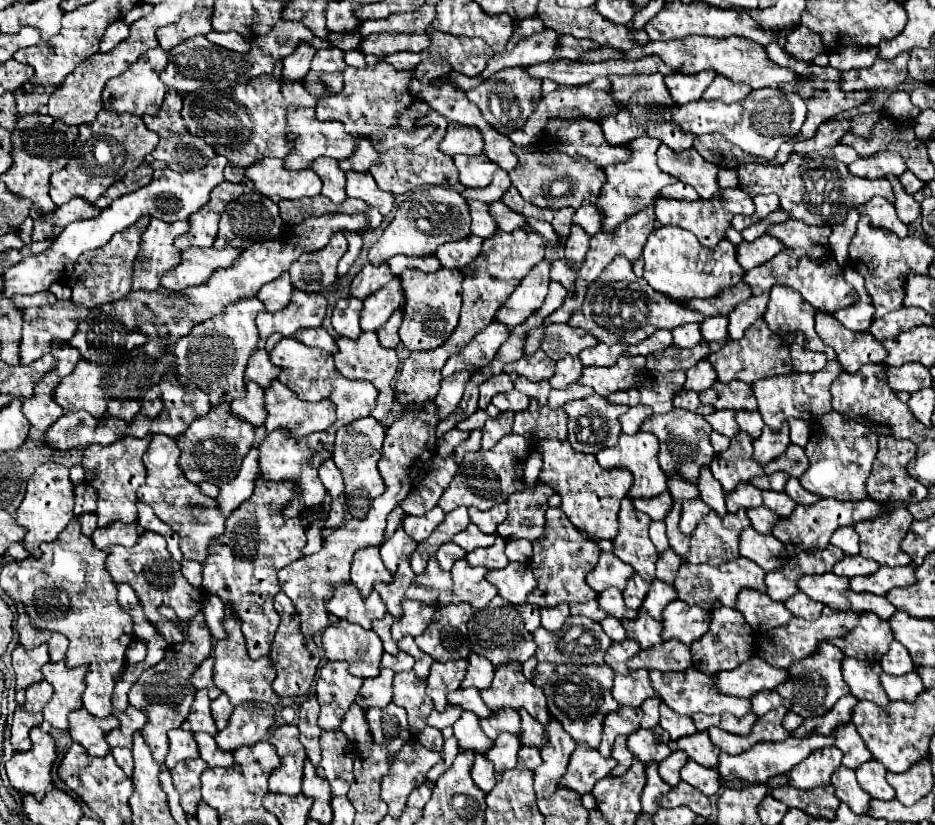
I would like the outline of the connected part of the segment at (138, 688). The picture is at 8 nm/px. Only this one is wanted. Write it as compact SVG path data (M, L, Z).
M194 632L192 634L192 644L182 642L182 644L172 644L166 650L166 656L160 664L156 664L152 670L146 670L140 676L140 682L136 682L136 686L132 686L128 698L130 704L134 708L142 708L148 716L146 726L142 728L142 734L146 738L146 744L152 750L154 760L160 764L162 770L166 770L164 766L164 754L168 752L168 730L172 728L180 728L184 718L188 718L190 708L192 708L192 698L196 694L196 690L192 690L192 686L188 686L188 678L192 676L192 670L196 670L196 666L210 656L212 652L212 638L208 638L208 632Z

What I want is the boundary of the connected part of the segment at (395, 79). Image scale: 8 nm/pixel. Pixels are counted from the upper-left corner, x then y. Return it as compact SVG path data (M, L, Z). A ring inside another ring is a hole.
M336 46L316 52L312 60L312 70L304 80L308 82L308 90L316 90L316 94L320 94L320 102L316 106L316 118L324 122L338 120L344 124L344 130L348 134L372 134L382 128L396 128L396 118L400 116L400 110L404 110L412 102L412 96L408 92L408 82L412 80L412 72L394 70L386 62L378 62L376 66L366 66L366 68L350 68L344 62L344 52ZM332 70L342 70L344 90L334 96L320 94L320 86L316 86L316 74Z

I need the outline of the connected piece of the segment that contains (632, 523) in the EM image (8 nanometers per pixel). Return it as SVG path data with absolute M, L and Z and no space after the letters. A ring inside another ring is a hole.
M624 498L622 500L622 508L620 508L620 528L618 528L618 536L612 540L614 544L614 554L630 564L634 568L634 574L632 578L628 580L626 588L624 588L624 600L626 600L626 606L632 608L632 610L638 610L650 590L650 584L654 580L654 570L656 570L656 560L658 560L658 552L656 548L652 546L650 538L648 538L648 526L650 526L650 518L646 514L640 514L638 510L634 510L632 506L632 500L630 498Z

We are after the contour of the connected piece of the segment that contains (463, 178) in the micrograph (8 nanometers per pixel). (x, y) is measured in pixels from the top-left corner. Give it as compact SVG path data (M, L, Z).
M458 154L454 156L454 164L460 172L460 184L466 188L484 188L492 180L492 174L498 170L494 162L490 162L488 156L476 154L476 156L466 156Z

